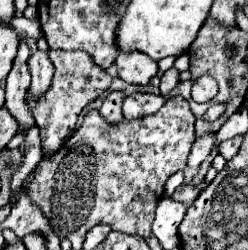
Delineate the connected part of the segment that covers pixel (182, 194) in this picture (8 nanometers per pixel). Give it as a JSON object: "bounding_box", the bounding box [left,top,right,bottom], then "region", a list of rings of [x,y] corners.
{"bounding_box":[172,184,200,206],"region":[[[188,184],[188,186],[180,186],[180,188],[172,194],[172,200],[178,200],[178,202],[190,206],[190,204],[196,200],[198,194],[200,194],[200,190],[198,190],[198,188],[192,188],[192,186]]]}

